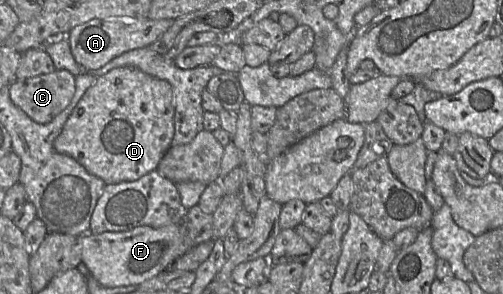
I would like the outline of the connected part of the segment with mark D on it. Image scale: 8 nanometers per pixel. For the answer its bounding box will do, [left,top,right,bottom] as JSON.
[54,67,174,185]

